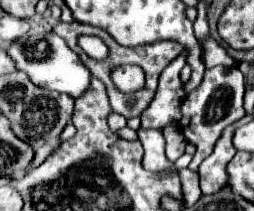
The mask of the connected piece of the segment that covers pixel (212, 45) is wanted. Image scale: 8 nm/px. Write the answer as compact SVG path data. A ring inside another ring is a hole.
M213 38L205 40L205 68L211 66L224 65L235 66L237 62L227 54L227 50Z

